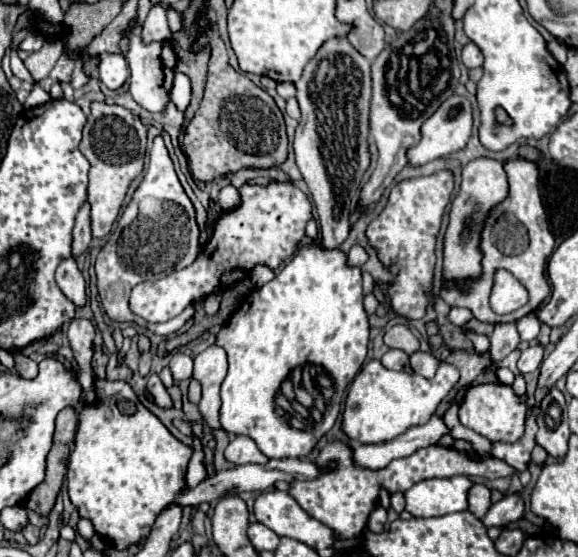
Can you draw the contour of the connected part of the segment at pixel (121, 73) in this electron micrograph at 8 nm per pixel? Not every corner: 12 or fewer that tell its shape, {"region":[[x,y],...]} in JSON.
{"region":[[102,54],[98,72],[110,90],[130,76],[124,56]]}

